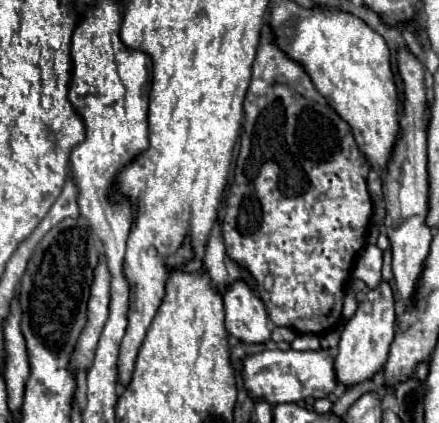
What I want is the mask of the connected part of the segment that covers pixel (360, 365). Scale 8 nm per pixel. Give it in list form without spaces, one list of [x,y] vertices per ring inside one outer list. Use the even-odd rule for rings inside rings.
[[[381,283],[377,289],[369,291],[363,301],[359,301],[357,313],[343,327],[339,355],[335,357],[335,379],[343,387],[353,387],[367,379],[373,379],[377,371],[383,369],[389,353],[389,345],[395,337],[395,307],[393,307],[393,287]]]

